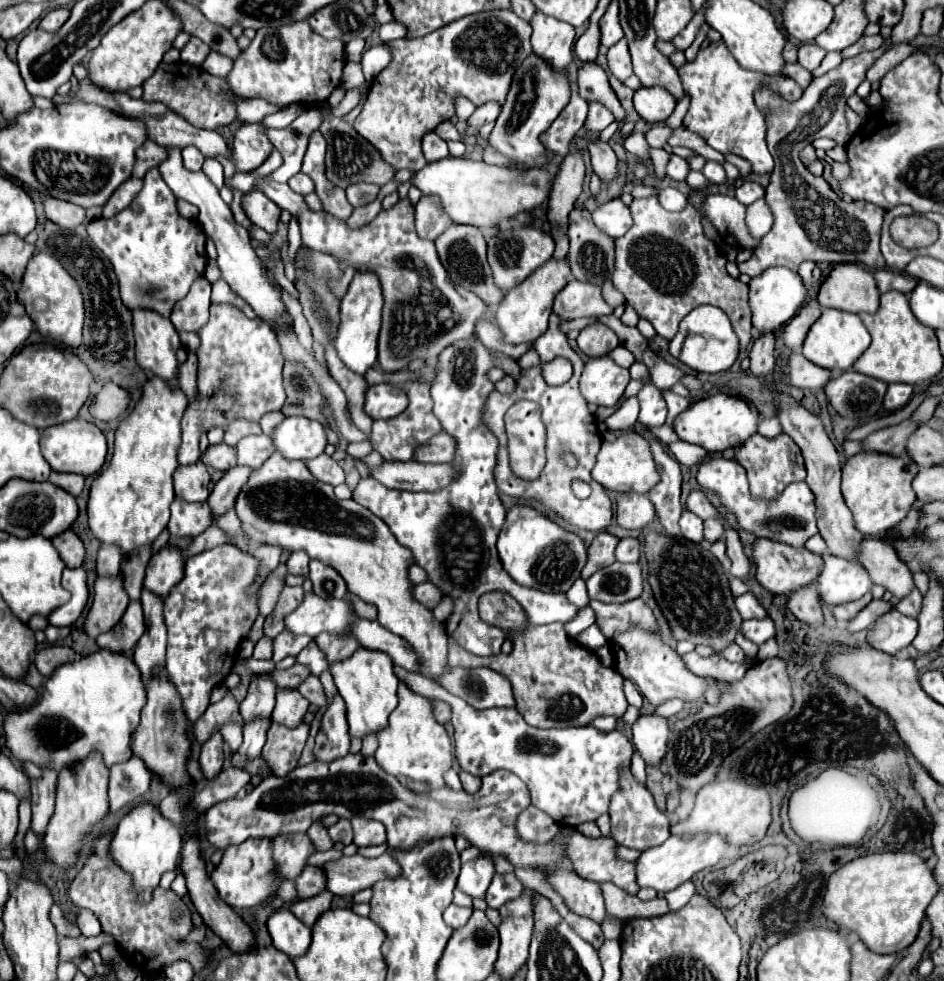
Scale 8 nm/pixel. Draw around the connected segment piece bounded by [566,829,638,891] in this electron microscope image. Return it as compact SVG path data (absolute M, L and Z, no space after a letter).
M570 831L568 837L568 857L574 871L588 881L612 881L624 891L638 891L634 863L616 857L614 839L588 839L578 831Z

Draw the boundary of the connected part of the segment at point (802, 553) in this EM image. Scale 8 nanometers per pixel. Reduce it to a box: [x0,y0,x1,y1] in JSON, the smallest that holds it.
[752,539,822,595]

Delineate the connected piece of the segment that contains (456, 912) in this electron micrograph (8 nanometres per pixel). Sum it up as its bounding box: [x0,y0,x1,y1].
[444,903,472,929]

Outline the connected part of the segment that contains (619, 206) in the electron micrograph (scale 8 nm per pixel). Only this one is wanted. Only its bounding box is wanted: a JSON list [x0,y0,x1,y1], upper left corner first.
[594,199,632,239]

